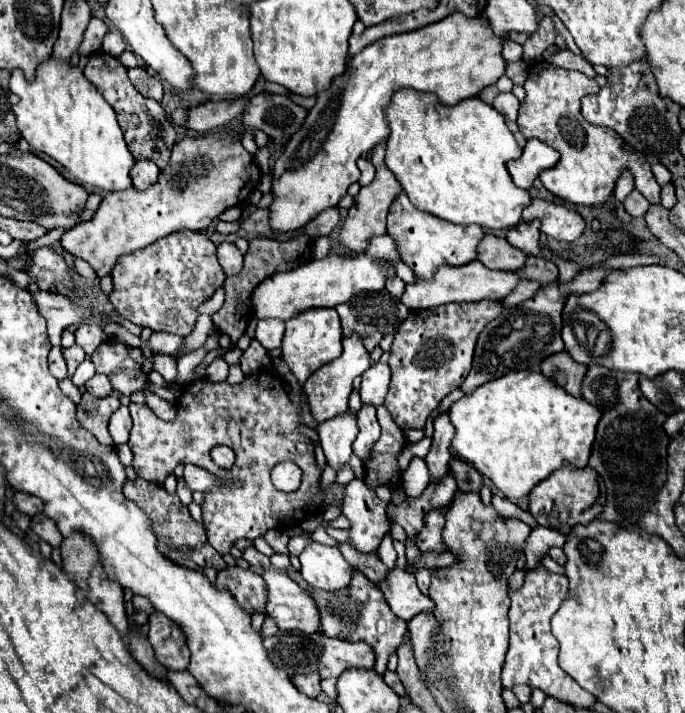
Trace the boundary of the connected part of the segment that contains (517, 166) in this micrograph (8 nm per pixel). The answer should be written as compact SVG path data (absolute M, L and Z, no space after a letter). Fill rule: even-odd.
M529 139L523 147L523 155L519 159L507 161L507 171L517 187L531 189L537 175L543 169L553 167L555 161L559 161L559 153L555 149L541 143L539 139Z

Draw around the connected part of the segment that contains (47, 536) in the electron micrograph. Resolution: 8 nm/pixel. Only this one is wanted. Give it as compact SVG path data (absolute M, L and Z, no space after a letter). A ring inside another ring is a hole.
M43 515L43 519L41 519L41 517L33 517L31 529L33 529L41 539L45 539L51 547L59 547L59 545L63 543L63 535L59 533L57 523L51 521L51 519L45 517L45 515Z

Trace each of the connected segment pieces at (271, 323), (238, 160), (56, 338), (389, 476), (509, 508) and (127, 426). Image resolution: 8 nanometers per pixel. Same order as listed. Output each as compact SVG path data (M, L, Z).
M263 319L257 325L255 339L269 351L269 349L281 347L283 333L285 333L285 323L283 321L279 321L279 319Z
M233 129L205 137L185 137L173 145L169 167L159 173L147 191L111 191L91 221L65 231L59 241L73 257L85 259L97 277L105 277L115 267L119 255L143 249L181 229L205 231L225 209L245 203L259 185L259 179L261 173L255 157L241 145Z
M35 291L31 293L33 301L37 303L39 313L47 321L47 333L49 341L53 347L61 345L61 336L67 327L79 325L81 323L81 313L85 313L85 307L75 305L67 297L61 297L59 293L49 293L49 291Z
M379 405L377 407L377 419L381 425L381 437L373 447L371 459L367 461L367 475L365 481L369 487L377 487L379 483L393 485L399 481L401 469L397 465L397 455L405 447L405 437L399 425L391 419L389 411Z
M493 495L493 499L491 499L491 503L493 503L493 507L501 513L501 516L505 518L518 518L521 520L526 520L527 515L526 511L521 510L515 503L511 503L507 497L499 497L499 495Z
M121 405L117 409L117 413L111 417L109 421L109 433L115 441L115 445L123 445L129 441L129 433L131 433L131 415L129 409L125 405Z

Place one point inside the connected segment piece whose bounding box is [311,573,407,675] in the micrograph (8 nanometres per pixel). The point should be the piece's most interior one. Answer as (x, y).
(359, 613)

